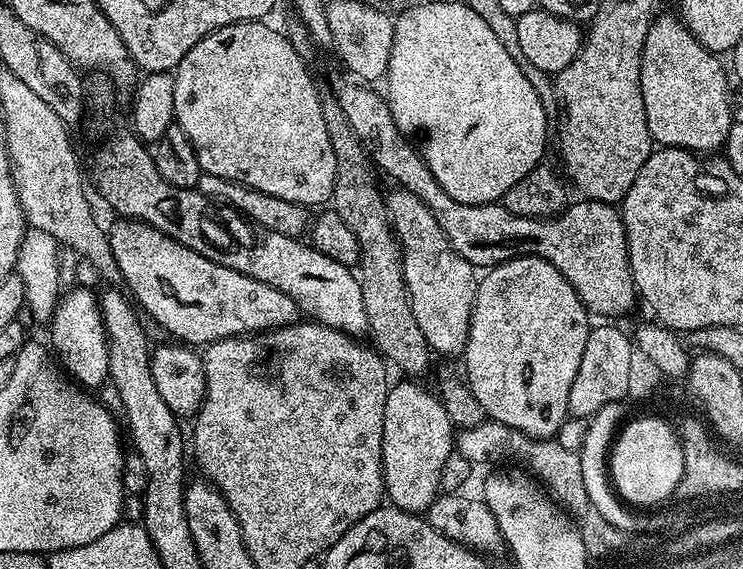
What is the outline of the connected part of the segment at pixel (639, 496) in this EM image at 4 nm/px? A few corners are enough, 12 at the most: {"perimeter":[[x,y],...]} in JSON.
{"perimeter":[[666,425],[619,429],[610,480],[621,501],[647,506],[679,469]]}

